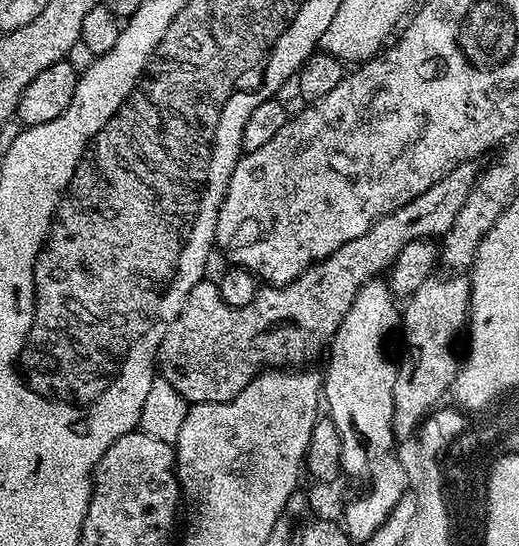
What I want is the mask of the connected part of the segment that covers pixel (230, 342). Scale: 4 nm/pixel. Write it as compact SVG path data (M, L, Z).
M473 162L455 166L455 170L439 178L439 182L431 186L431 190L407 202L407 206L379 218L371 226L371 230L367 230L367 234L351 238L351 242L339 246L339 250L332 252L325 260L314 262L306 272L299 274L299 278L295 278L289 284L262 287L257 297L247 306L227 306L216 283L209 278L201 280L195 286L195 290L187 294L183 310L177 315L175 322L171 322L167 334L163 334L163 342L157 348L156 371L163 378L167 378L167 382L171 382L171 386L175 386L175 390L179 390L179 394L183 394L183 398L190 404L214 404L235 398L235 394L242 392L262 370L281 370L286 366L308 365L305 364L308 360L313 360L320 352L322 355L326 351L329 341L339 330L339 322L343 322L347 310L351 310L355 294L359 294L359 290L367 282L388 273L395 258L399 258L399 250L403 250L403 246L407 246L412 240L443 238L447 230L451 230L459 210L467 202L467 194L471 194L477 182L477 166Z

